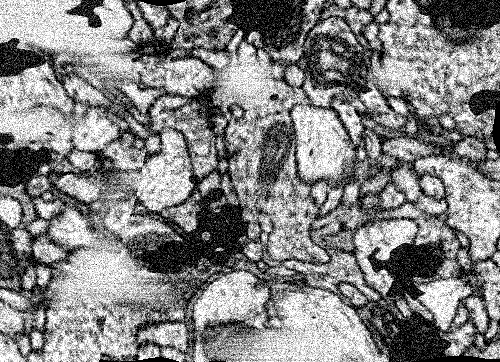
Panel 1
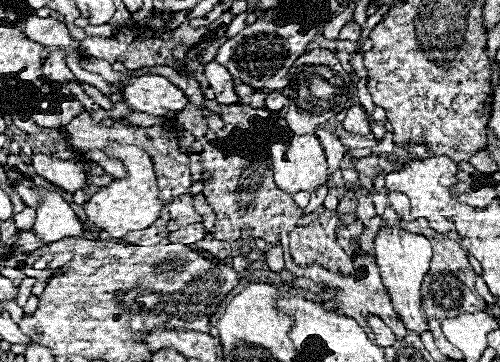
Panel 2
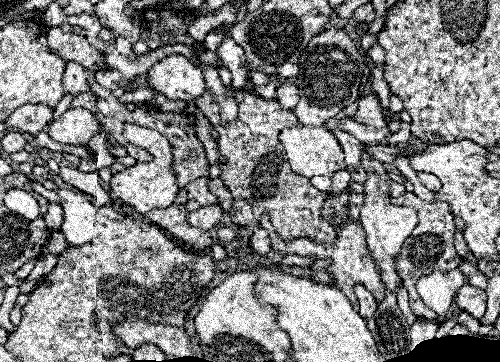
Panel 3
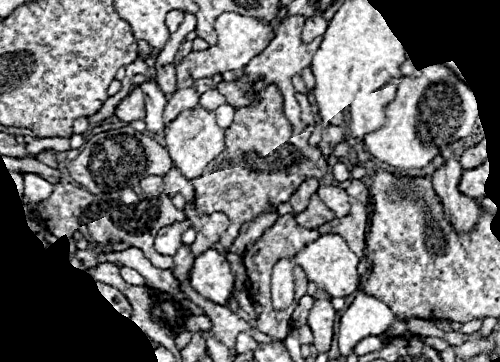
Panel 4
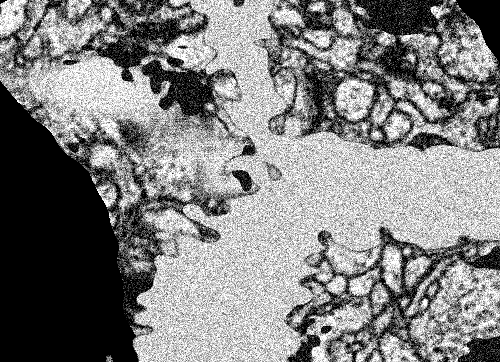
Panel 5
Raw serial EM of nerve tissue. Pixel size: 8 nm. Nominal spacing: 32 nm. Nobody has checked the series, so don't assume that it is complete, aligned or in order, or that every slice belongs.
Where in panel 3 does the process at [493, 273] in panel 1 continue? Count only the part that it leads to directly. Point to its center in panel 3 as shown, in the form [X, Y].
[499, 287]

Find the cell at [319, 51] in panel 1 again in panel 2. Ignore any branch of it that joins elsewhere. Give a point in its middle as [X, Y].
[319, 84]

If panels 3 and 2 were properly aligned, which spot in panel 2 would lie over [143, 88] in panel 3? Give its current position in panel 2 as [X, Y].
[121, 104]

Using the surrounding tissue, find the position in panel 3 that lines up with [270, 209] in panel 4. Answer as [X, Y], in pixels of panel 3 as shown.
[220, 160]

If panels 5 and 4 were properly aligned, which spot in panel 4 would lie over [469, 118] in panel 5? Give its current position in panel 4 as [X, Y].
[96, 247]

